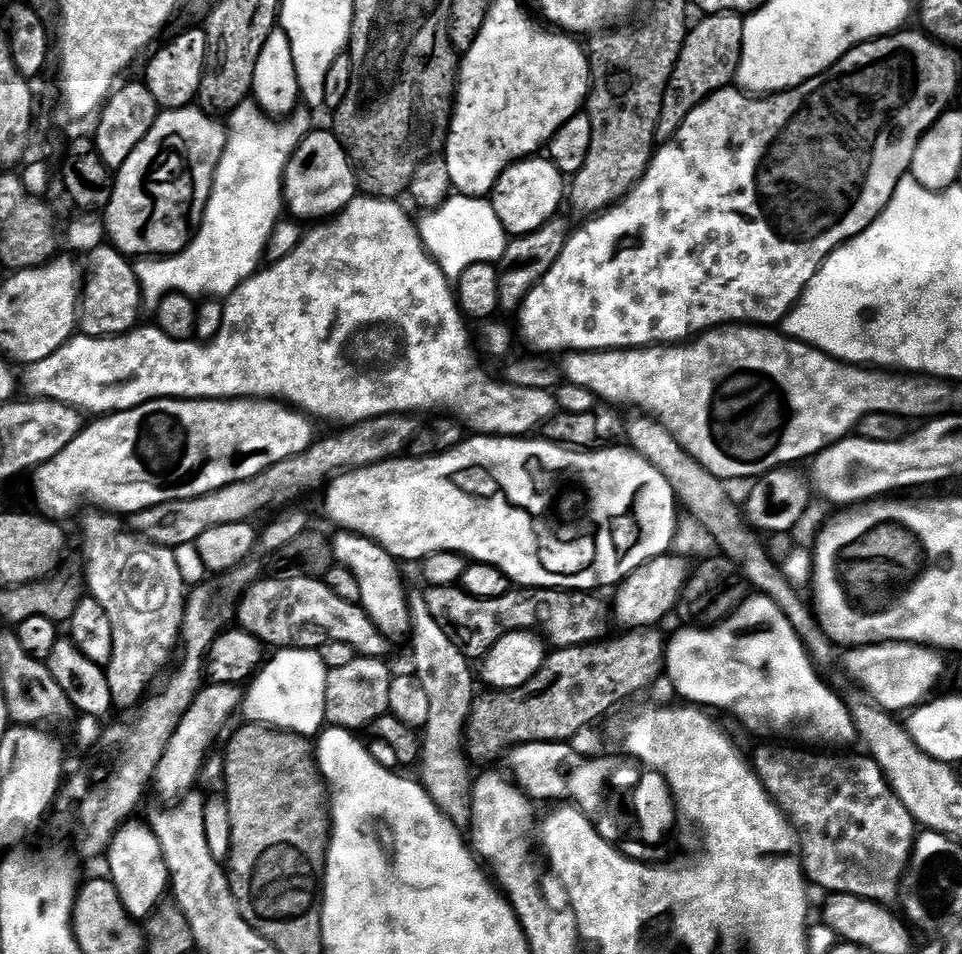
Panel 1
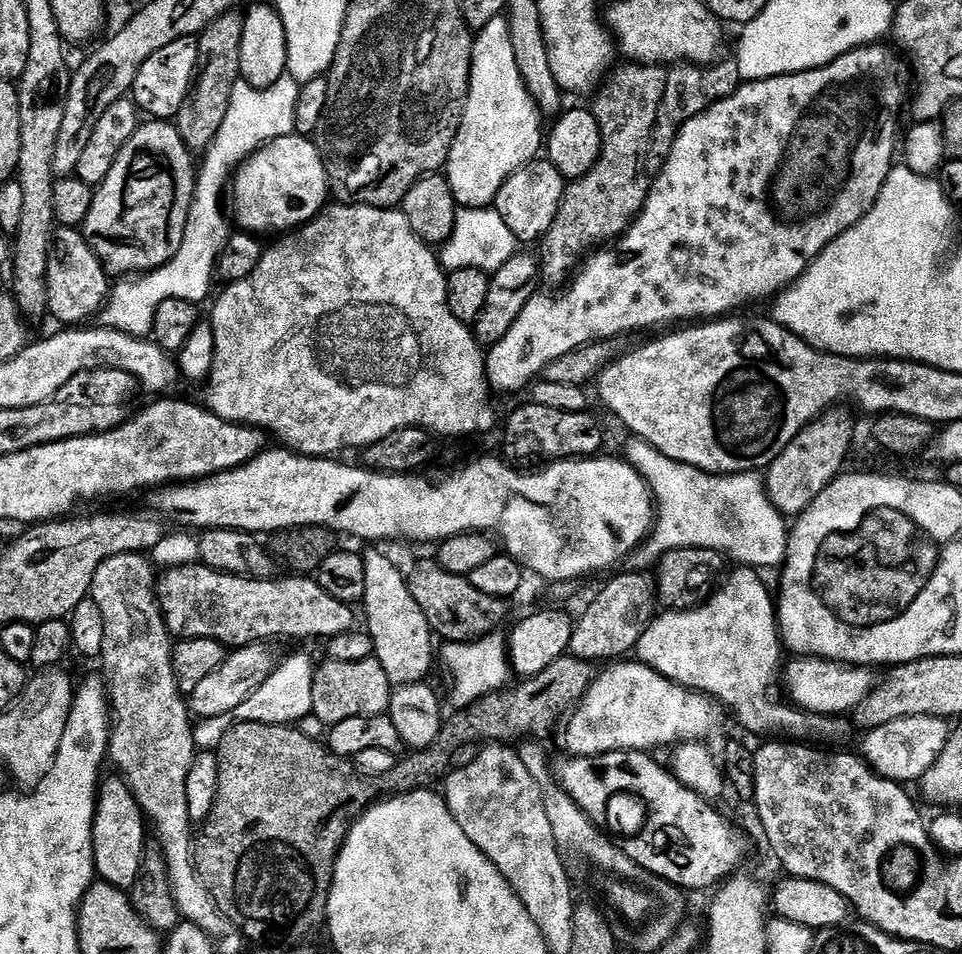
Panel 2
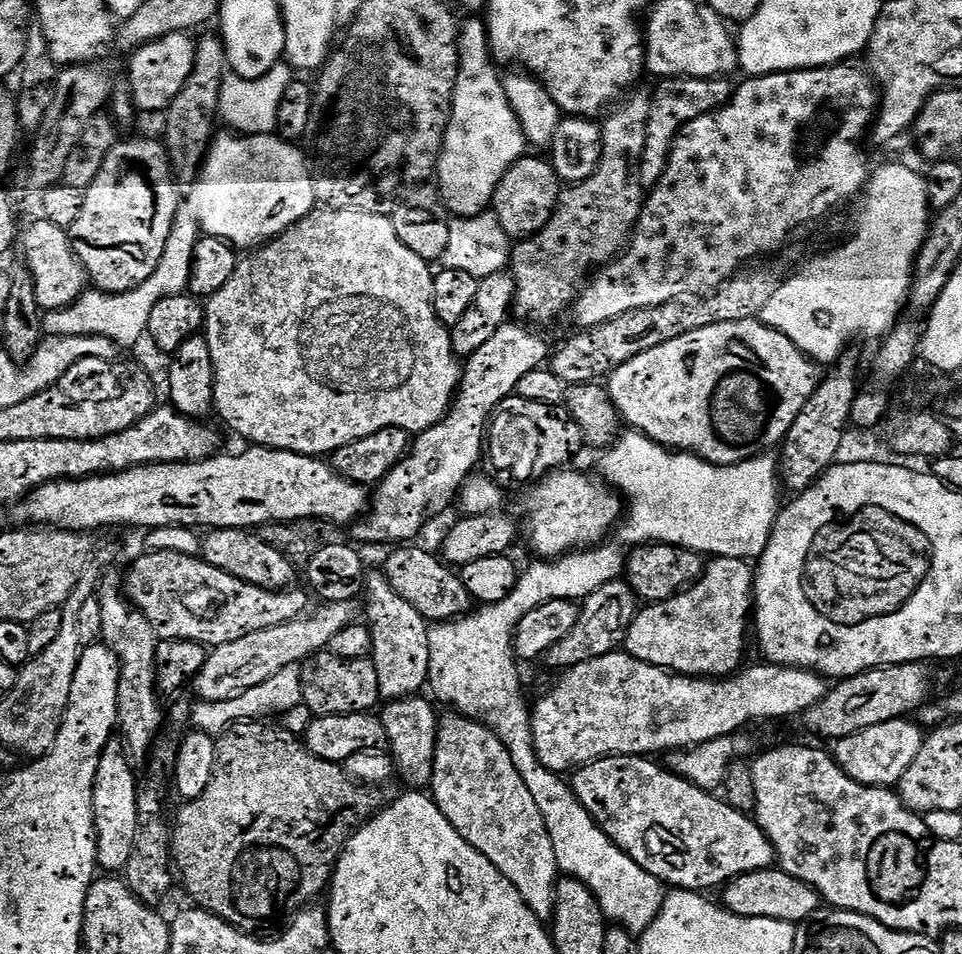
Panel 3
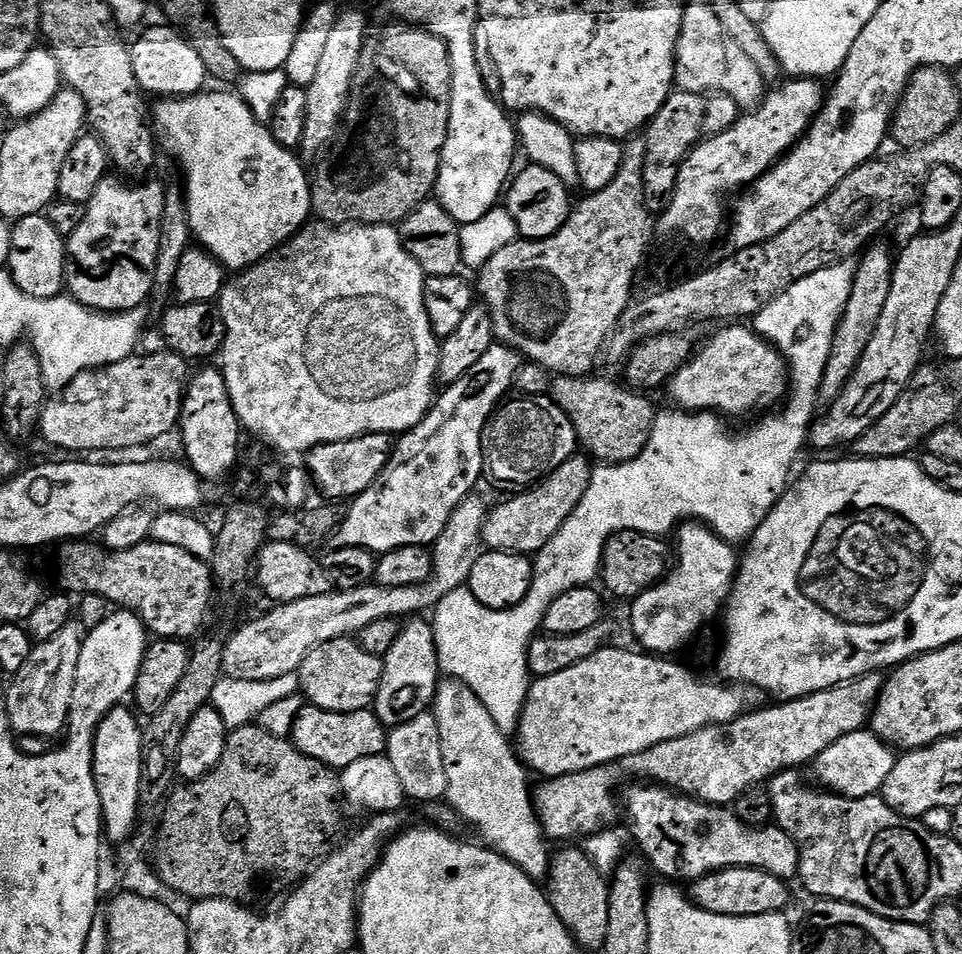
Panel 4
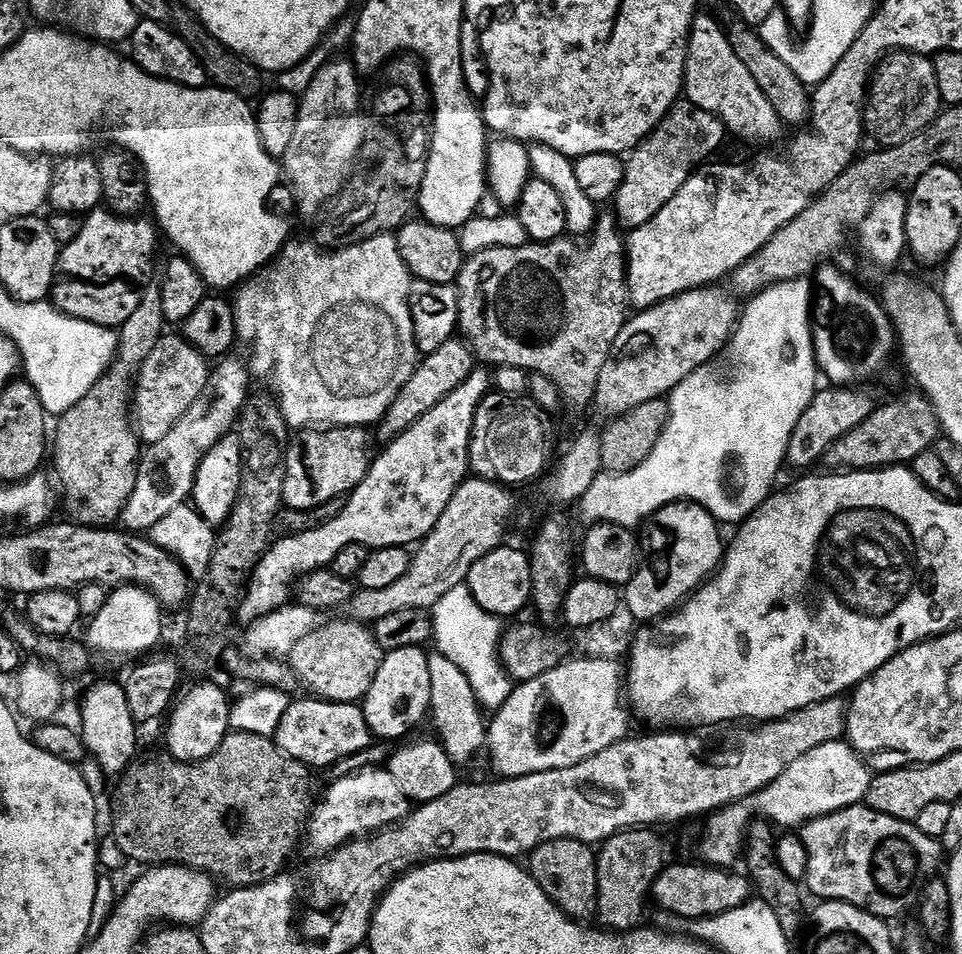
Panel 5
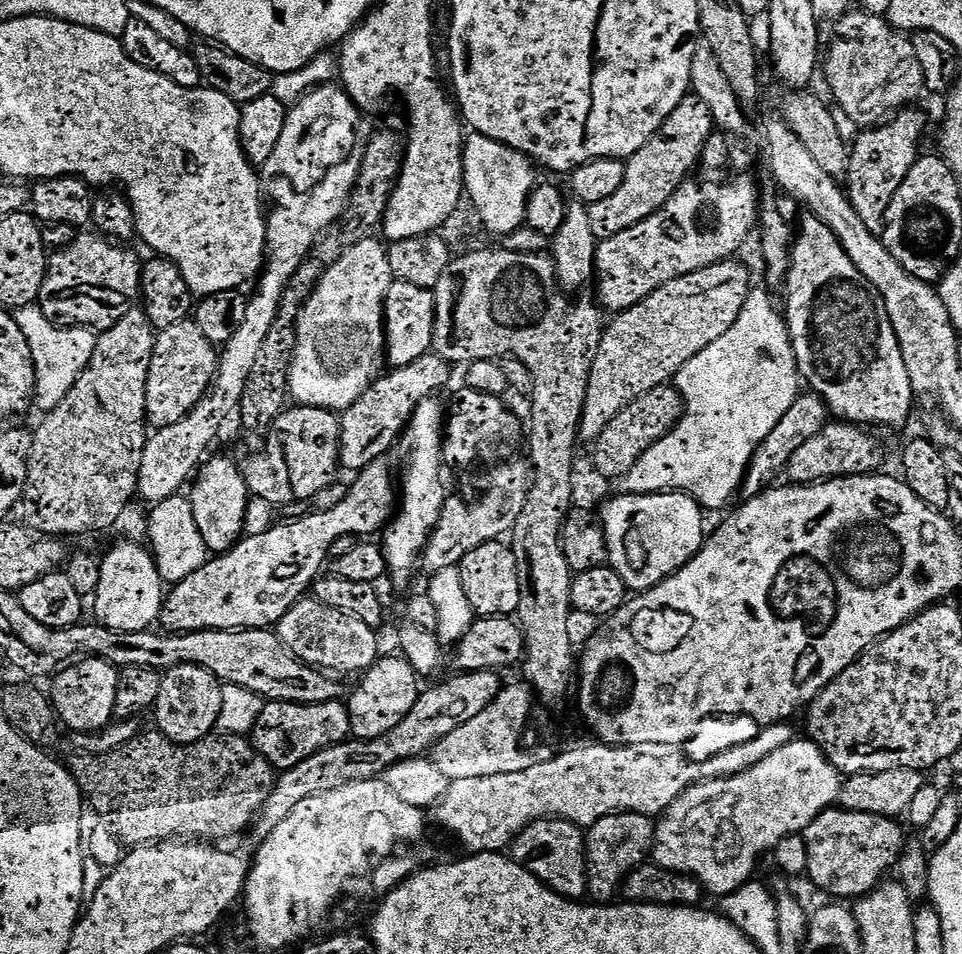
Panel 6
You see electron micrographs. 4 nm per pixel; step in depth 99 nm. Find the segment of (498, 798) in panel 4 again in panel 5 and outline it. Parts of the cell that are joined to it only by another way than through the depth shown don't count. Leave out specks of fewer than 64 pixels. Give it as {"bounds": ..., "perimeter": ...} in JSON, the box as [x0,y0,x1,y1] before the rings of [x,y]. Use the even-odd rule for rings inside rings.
{"bounds":[428,654,485,766],"perimeter":[[[432,654],[428,657],[428,665],[430,666],[430,698],[432,699],[430,720],[433,720],[440,730],[439,739],[443,743],[446,754],[452,759],[452,763],[463,766],[463,764],[470,763],[479,752],[481,755],[485,751],[485,713],[476,700],[466,674],[462,674],[462,670],[458,670],[458,666],[450,662],[450,658]]]}

